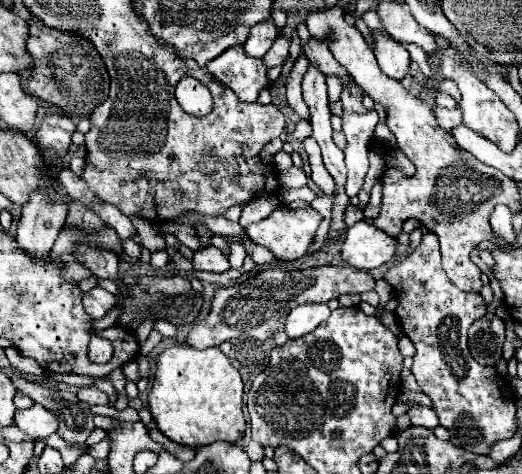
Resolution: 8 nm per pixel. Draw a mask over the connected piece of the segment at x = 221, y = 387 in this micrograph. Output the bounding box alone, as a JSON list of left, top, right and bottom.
[148,344,246,448]

